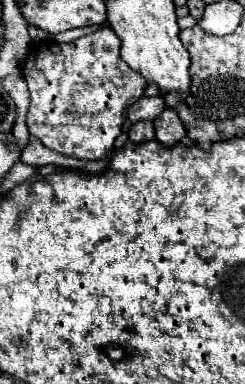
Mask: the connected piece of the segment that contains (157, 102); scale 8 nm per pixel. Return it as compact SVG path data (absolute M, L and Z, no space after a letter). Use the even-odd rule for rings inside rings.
M153 96L153 98L139 98L127 112L127 118L131 122L141 122L141 120L155 120L161 110L165 110L165 102L161 96Z

